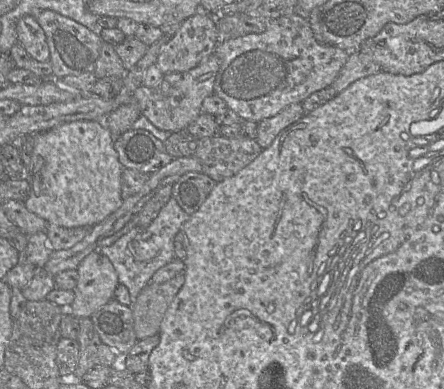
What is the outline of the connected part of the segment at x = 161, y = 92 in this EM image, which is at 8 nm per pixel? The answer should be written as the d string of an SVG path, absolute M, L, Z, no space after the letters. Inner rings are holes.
M212 53L189 71L164 74L163 80L155 87L139 86L132 98L139 105L141 114L157 128L167 132L183 131L201 114L204 99L214 94L218 70L218 58Z

